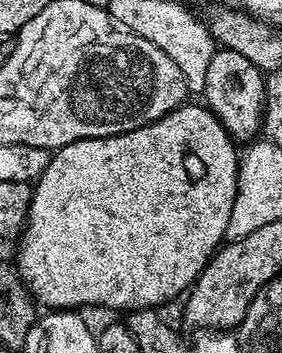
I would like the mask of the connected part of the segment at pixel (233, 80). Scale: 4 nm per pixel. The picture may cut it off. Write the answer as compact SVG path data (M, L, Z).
M221 47L210 58L210 66L206 66L206 78L202 85L202 93L207 107L222 122L233 141L248 142L257 135L256 132L264 124L264 98L266 95L266 80L260 69L255 68L242 54Z

